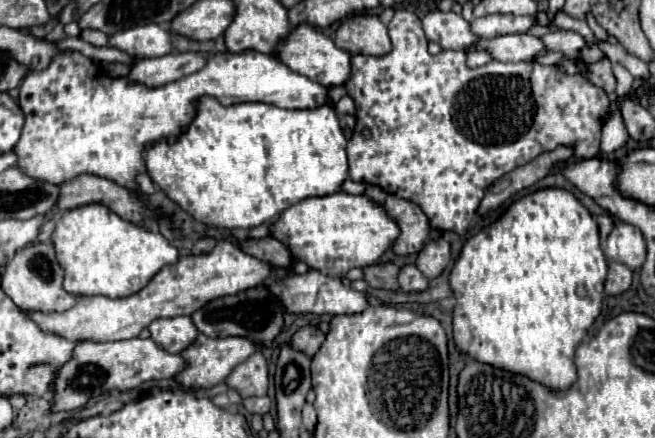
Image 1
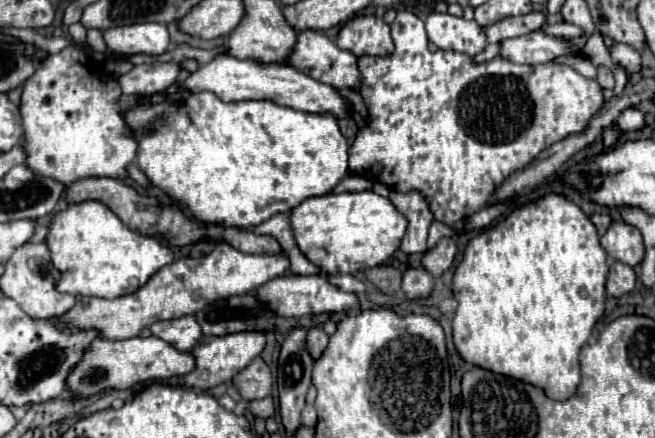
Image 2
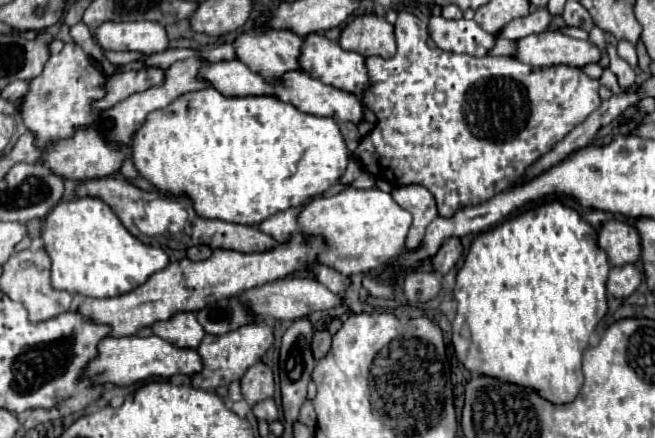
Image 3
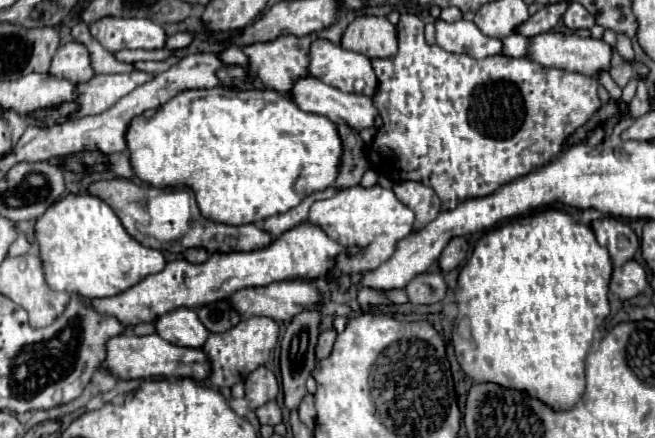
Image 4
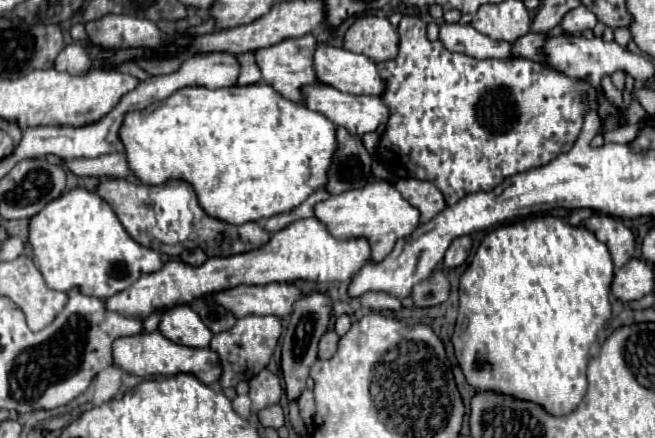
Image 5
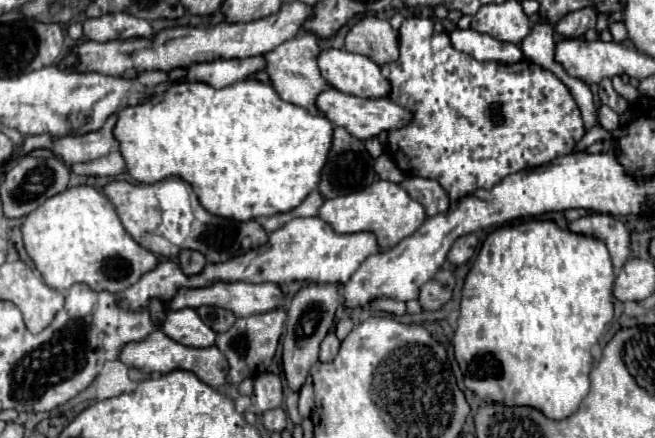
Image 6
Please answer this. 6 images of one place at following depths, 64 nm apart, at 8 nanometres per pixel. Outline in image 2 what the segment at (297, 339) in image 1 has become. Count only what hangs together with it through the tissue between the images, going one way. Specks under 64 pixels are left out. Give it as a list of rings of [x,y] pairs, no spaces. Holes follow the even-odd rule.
[[[310,328],[306,334],[306,350],[316,360],[320,358],[322,350],[328,346],[328,334],[322,328]]]

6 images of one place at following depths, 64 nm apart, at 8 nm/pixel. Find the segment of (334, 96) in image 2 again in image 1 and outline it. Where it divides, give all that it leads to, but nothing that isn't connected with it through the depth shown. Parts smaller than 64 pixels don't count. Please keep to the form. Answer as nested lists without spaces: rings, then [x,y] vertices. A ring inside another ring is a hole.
[[[68,50],[58,54],[46,70],[30,72],[22,80],[18,102],[22,112],[26,114],[26,124],[18,144],[14,146],[14,154],[18,156],[16,168],[20,168],[30,178],[38,178],[50,184],[62,184],[80,174],[96,174],[130,190],[132,196],[138,196],[140,188],[136,184],[136,176],[144,172],[142,152],[146,150],[146,144],[162,138],[170,142],[176,140],[192,122],[196,114],[196,102],[202,96],[212,96],[222,106],[240,102],[266,102],[280,108],[318,108],[322,104],[328,104],[326,94],[328,88],[324,88],[322,84],[292,72],[288,66],[278,62],[276,56],[262,54],[256,50],[244,50],[240,54],[212,54],[202,70],[158,88],[148,88],[140,82],[130,82],[126,76],[108,78],[106,74],[100,74],[96,68],[90,68],[90,58],[86,58],[80,52]]]

